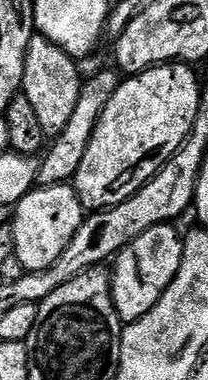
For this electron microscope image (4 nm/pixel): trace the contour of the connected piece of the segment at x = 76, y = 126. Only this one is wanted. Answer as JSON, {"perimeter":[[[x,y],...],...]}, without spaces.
{"perimeter":[[[115,68],[100,69],[83,78],[80,90],[78,91],[78,104],[74,106],[74,112],[66,127],[56,137],[51,138],[50,144],[43,150],[39,158],[40,166],[36,176],[36,185],[67,185],[75,178],[78,167],[82,167],[82,155],[86,155],[86,147],[94,135],[94,127],[114,91],[118,91],[122,77]]]}

